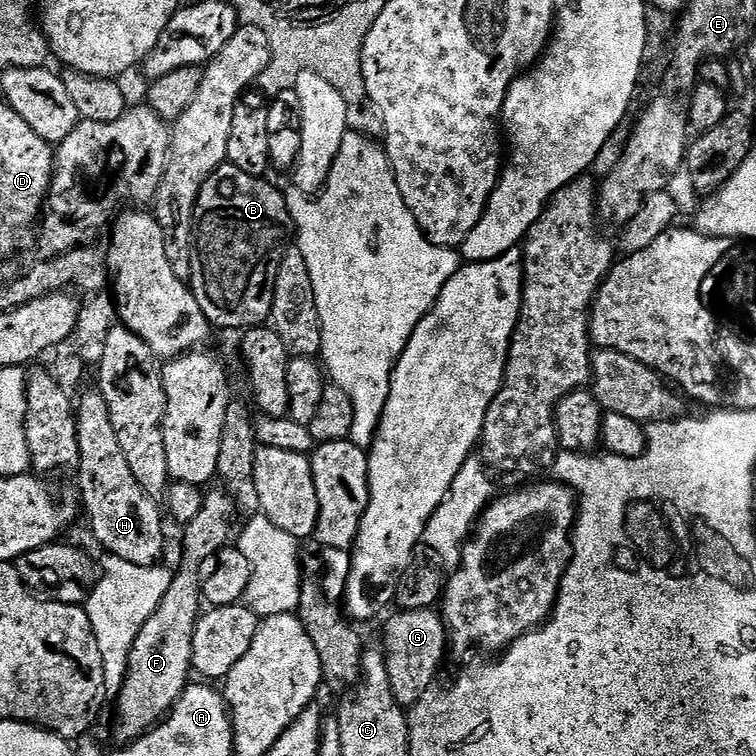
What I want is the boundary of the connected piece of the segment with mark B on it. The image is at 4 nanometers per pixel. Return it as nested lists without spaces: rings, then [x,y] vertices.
[[[224,163],[218,170],[214,170],[214,174],[210,174],[210,178],[206,178],[206,182],[202,186],[202,190],[198,194],[198,202],[196,203],[196,211],[194,213],[194,255],[192,258],[192,278],[190,287],[194,294],[194,298],[198,300],[198,304],[202,308],[208,322],[220,328],[240,328],[239,330],[247,330],[250,328],[259,328],[271,317],[272,303],[274,302],[274,282],[278,278],[278,266],[282,266],[282,258],[289,250],[290,239],[294,236],[294,225],[292,215],[288,209],[288,202],[285,193],[279,192],[274,185],[264,176],[251,176],[246,174],[246,170],[238,170],[238,166],[230,163]]]

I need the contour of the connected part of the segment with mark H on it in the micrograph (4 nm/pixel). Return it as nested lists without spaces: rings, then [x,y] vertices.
[[[98,390],[84,392],[78,396],[75,405],[76,429],[78,430],[78,450],[80,451],[80,500],[82,512],[88,515],[88,524],[92,527],[92,536],[105,548],[109,557],[125,560],[131,564],[155,565],[156,560],[164,552],[164,520],[160,517],[157,501],[138,486],[138,478],[134,478],[126,457],[122,454],[122,446],[118,446],[118,438],[114,435],[114,426],[110,423],[110,410],[106,406],[106,398]]]

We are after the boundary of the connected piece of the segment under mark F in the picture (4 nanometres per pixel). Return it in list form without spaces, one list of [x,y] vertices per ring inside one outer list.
[[[208,490],[204,493],[202,510],[194,514],[191,522],[183,525],[184,553],[180,556],[180,569],[175,569],[170,590],[166,592],[154,614],[150,614],[138,638],[134,638],[128,670],[118,691],[120,705],[116,708],[116,736],[120,742],[137,740],[145,732],[155,728],[188,687],[188,672],[190,676],[193,671],[194,630],[196,621],[202,615],[202,573],[209,561],[219,556],[223,548],[229,547],[232,515],[237,515],[237,512],[233,497],[229,493],[223,490]]]

